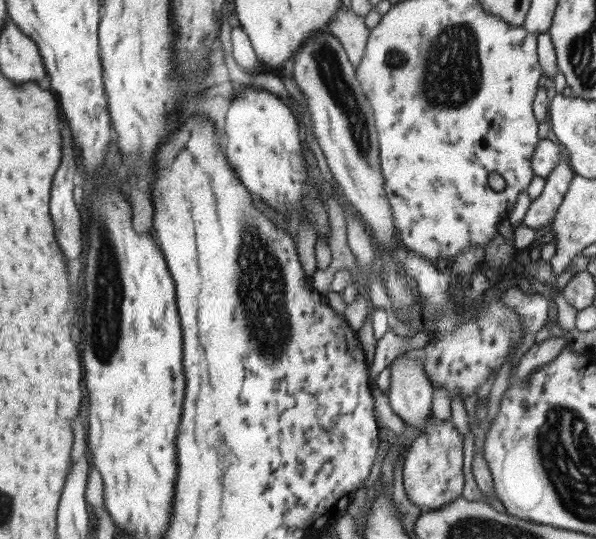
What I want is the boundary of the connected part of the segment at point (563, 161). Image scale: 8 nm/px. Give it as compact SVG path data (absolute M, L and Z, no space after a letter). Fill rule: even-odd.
M565 148L563 155L560 156L556 167L544 178L544 187L537 198L534 198L526 210L521 224L532 228L539 229L545 224L549 224L561 204L563 195L568 187L568 182L573 176L573 171L567 163L567 154Z

